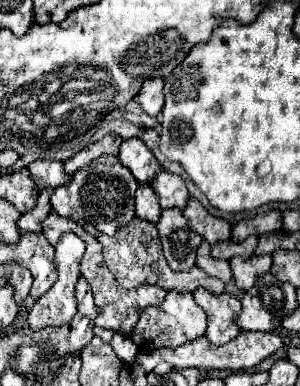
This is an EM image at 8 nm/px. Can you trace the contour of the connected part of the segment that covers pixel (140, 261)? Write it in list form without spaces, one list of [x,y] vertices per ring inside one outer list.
[[[134,218],[130,224],[118,228],[118,232],[114,236],[106,236],[102,232],[98,232],[98,228],[92,228],[90,222],[78,222],[86,232],[90,232],[100,244],[102,244],[102,254],[104,254],[104,262],[110,268],[110,272],[114,274],[114,278],[124,286],[124,288],[136,288],[142,284],[158,284],[164,290],[176,290],[176,292],[194,292],[196,288],[206,288],[212,294],[222,294],[224,292],[224,284],[216,278],[206,276],[204,270],[200,270],[198,266],[194,266],[190,272],[172,272],[170,266],[166,264],[162,250],[160,250],[160,240],[158,240],[158,230],[152,222]]]

